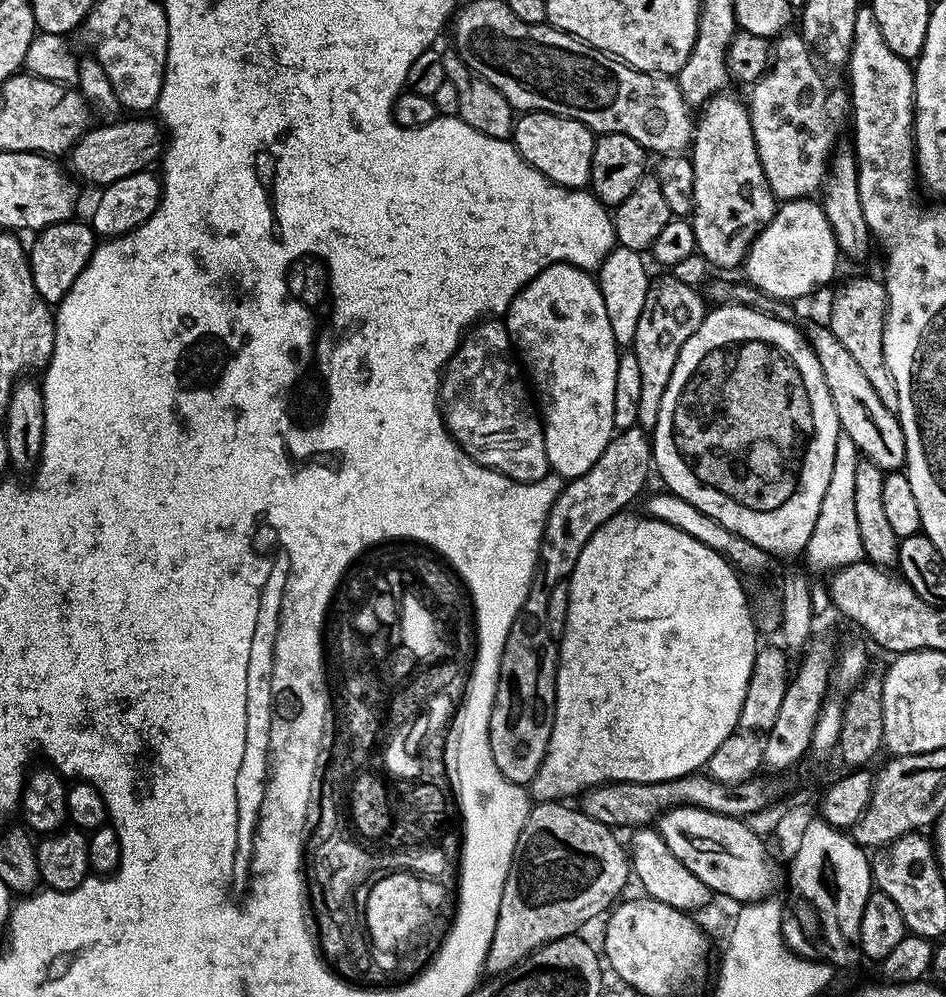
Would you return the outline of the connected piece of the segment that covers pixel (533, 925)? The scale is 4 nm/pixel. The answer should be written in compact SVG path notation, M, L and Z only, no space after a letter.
M564 802L537 803L533 807L533 812L519 825L520 833L516 839L516 853L512 859L512 865L510 866L508 877L502 890L502 902L498 906L498 922L494 926L494 938L490 938L490 948L484 959L485 973L499 974L510 968L515 968L521 960L531 956L537 948L543 948L551 940L557 940L563 936L579 933L581 931L579 928L583 924L590 923L595 916L601 915L600 917L603 917L621 899L620 891L627 886L628 880L630 884L630 856L626 851L625 845L623 848L616 841L617 833L605 826L602 822L594 822L594 818L590 818L586 813L580 811L579 807L572 806L572 808L567 808L566 805L560 803Z

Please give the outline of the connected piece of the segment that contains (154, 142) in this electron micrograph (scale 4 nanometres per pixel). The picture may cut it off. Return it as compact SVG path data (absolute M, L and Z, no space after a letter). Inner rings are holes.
M121 118L101 123L99 125L101 128L89 127L66 156L66 161L68 160L69 164L67 167L73 177L79 178L81 181L84 179L86 183L97 184L97 186L113 184L118 182L118 178L126 178L126 174L145 171L149 166L152 166L155 160L157 163L161 159L161 125L152 118L128 119L132 120Z

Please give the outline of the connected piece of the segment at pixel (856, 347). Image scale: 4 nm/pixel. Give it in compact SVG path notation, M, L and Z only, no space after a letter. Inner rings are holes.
M856 276L853 280L848 280L836 292L836 297L832 300L832 313L826 317L826 323L836 332L836 337L842 346L853 355L866 373L866 378L870 381L870 386L874 387L878 398L887 409L899 411L897 387L894 386L894 380L884 360L884 334L883 331L876 332L843 332L840 328L844 328L847 324L876 324L883 325L884 315L888 309L888 295L884 289L883 283L879 279L876 280L872 276Z

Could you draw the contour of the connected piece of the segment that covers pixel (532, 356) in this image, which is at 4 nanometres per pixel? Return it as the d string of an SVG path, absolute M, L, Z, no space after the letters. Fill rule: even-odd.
M552 264L549 268L544 268L530 283L525 284L519 294L510 302L506 313L506 323L508 325L508 337L512 339L512 347L518 353L534 388L534 383L536 383L537 389L535 388L535 391L538 393L538 408L542 413L549 469L565 481L586 474L586 470L590 470L590 466L594 466L594 462L598 462L602 450L606 450L606 446L614 435L614 378L618 370L618 347L614 333L610 328L609 315L606 314L606 307L602 300L602 292L597 284L597 277L591 271L576 268L572 264Z

